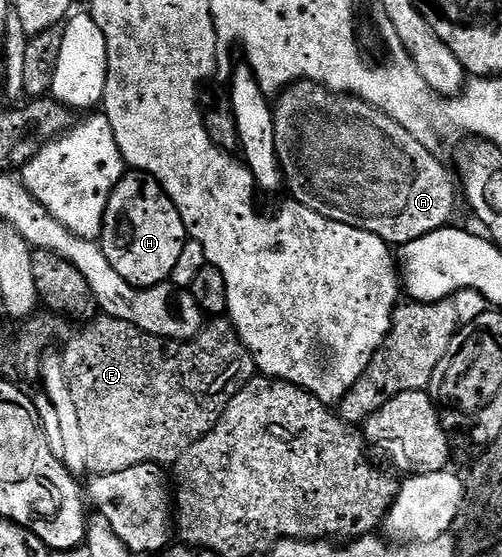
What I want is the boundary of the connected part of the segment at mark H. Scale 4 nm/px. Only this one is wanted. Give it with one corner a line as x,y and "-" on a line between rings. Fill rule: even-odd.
140,171
126,172
109,200
110,210
121,209
121,222
117,225
117,250
112,250
111,260
125,279
133,285
148,287
168,282
175,271
175,265
183,253
187,240
187,230
177,204
169,198
164,187
151,173

